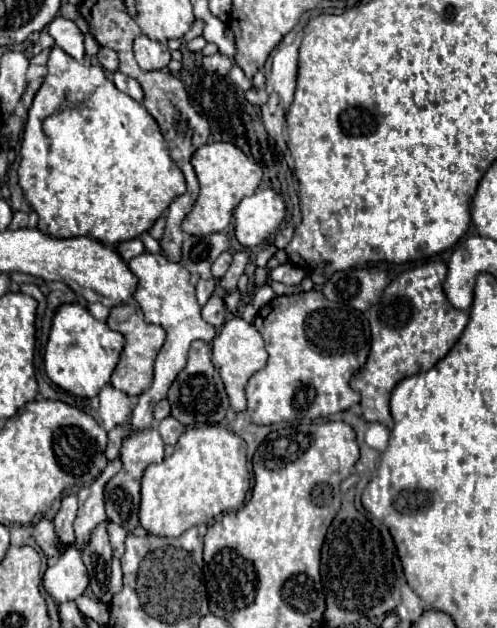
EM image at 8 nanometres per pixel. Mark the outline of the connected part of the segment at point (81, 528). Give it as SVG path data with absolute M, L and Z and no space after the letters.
M117 456L115 460L111 460L107 464L107 468L101 472L101 476L87 488L79 490L77 498L79 498L79 512L77 512L77 520L75 520L75 536L77 536L77 546L83 546L83 542L87 542L87 538L91 536L91 530L107 520L105 516L105 508L103 508L103 490L105 484L121 470L121 458Z

